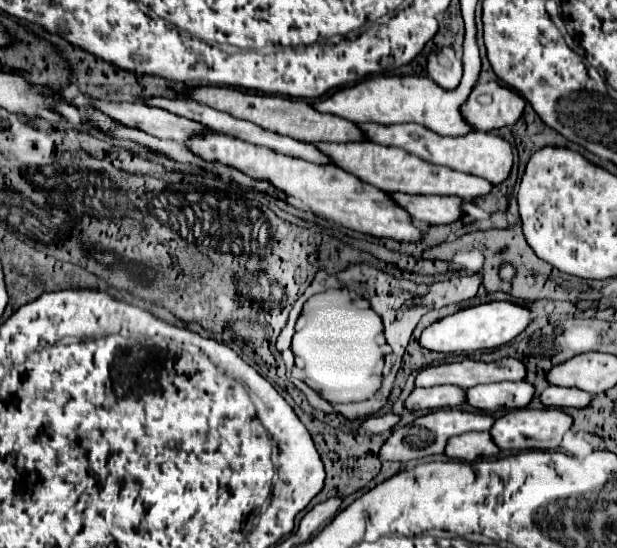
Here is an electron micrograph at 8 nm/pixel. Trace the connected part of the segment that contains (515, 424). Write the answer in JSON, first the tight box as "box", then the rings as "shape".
{"box":[490,408,572,450],"shape":[[[542,408],[542,410],[510,410],[504,416],[496,418],[490,428],[490,436],[500,450],[556,450],[570,430],[572,418],[558,408]]]}

